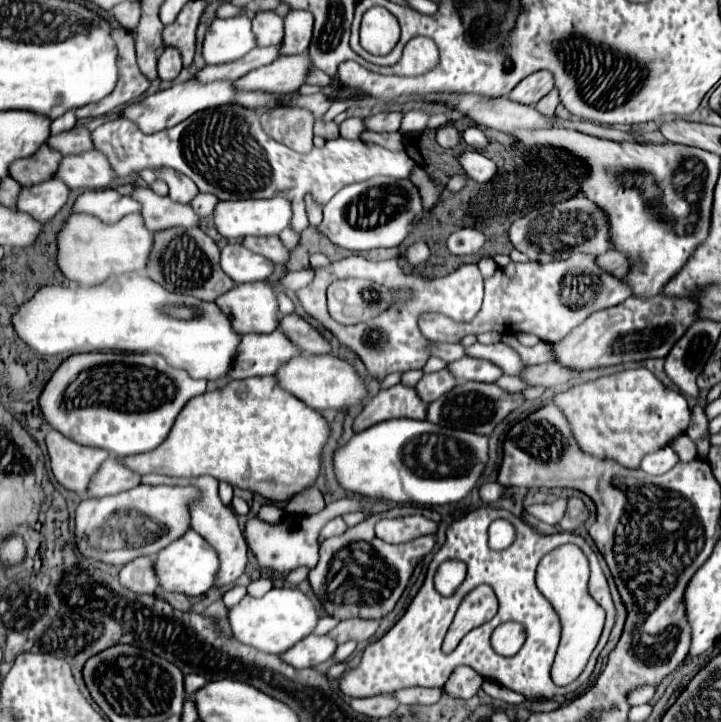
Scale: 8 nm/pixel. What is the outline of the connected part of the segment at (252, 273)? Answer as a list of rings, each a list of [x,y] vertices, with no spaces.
[[[229,243],[221,249],[221,269],[233,279],[233,283],[249,283],[269,279],[273,263],[239,243]]]

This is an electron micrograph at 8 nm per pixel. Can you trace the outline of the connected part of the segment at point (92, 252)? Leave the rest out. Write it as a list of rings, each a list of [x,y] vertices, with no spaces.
[[[71,213],[65,219],[65,223],[63,223],[63,227],[57,235],[57,267],[61,269],[61,273],[69,281],[75,281],[79,285],[99,285],[111,275],[123,275],[123,273],[131,273],[131,271],[137,271],[137,273],[145,271],[147,255],[149,255],[151,247],[153,247],[153,233],[145,229],[143,219],[137,213],[123,217],[113,225],[105,225],[99,219],[95,219],[91,215],[85,215],[85,213]]]

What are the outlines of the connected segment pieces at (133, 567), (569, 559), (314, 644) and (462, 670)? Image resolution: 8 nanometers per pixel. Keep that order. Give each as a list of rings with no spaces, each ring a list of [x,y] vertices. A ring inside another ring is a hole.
[[[137,557],[135,561],[123,565],[119,571],[119,583],[123,587],[129,587],[129,591],[133,593],[153,595],[157,587],[151,557]]]
[[[561,545],[547,553],[537,567],[537,587],[559,613],[562,625],[559,651],[551,671],[557,685],[567,685],[581,675],[603,629],[603,609],[587,593],[587,560],[577,545]]]
[[[309,635],[301,639],[301,643],[295,643],[291,651],[285,651],[281,659],[289,663],[291,667],[305,669],[305,667],[313,667],[323,661],[329,661],[335,649],[337,649],[337,643],[329,639],[327,635]]]
[[[457,667],[449,681],[443,685],[443,693],[447,693],[453,699],[471,699],[481,689],[483,677],[469,669],[469,667]]]

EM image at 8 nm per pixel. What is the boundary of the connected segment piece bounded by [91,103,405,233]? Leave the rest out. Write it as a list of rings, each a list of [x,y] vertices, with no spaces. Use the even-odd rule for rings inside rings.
[[[235,103],[199,111],[199,113],[191,115],[189,119],[181,121],[179,125],[175,125],[171,129],[163,129],[153,135],[141,133],[141,129],[127,119],[113,119],[113,121],[103,123],[95,131],[91,131],[91,139],[93,139],[95,149],[101,151],[109,159],[109,165],[115,167],[115,175],[119,175],[119,177],[125,177],[129,173],[137,173],[141,169],[155,171],[159,167],[171,167],[171,169],[181,171],[187,177],[191,177],[193,183],[199,187],[199,191],[213,193],[221,201],[245,199],[245,197],[253,197],[253,199],[285,197],[291,201],[291,207],[293,207],[291,229],[295,233],[303,233],[303,229],[307,229],[307,213],[305,213],[305,197],[307,195],[311,195],[315,201],[325,205],[337,191],[341,191],[343,187],[347,187],[351,183],[359,183],[359,181],[365,181],[365,179],[371,179],[377,175],[387,175],[387,177],[395,177],[395,179],[405,177],[405,153],[403,151],[393,153],[393,151],[387,151],[379,145],[365,145],[361,141],[337,137],[337,139],[327,141],[321,149],[313,149],[311,153],[301,155],[301,153],[295,153],[289,147],[277,143],[275,139],[267,137],[259,125],[259,115],[253,109],[245,109],[243,105],[235,105]]]

